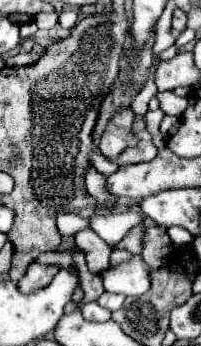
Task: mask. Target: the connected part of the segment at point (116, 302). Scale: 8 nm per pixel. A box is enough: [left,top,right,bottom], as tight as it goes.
[97,293,125,311]

